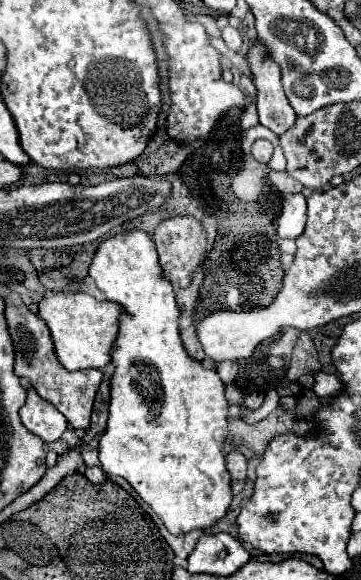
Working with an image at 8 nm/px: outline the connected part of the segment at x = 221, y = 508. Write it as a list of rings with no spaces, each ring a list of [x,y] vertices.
[[[132,230],[104,240],[88,272],[104,298],[120,304],[124,310],[120,316],[120,336],[116,338],[110,360],[114,364],[110,378],[110,414],[98,446],[100,464],[106,474],[128,480],[172,534],[208,528],[226,514],[232,502],[230,474],[222,452],[228,438],[228,408],[232,406],[224,396],[224,382],[214,368],[204,368],[202,362],[186,352],[178,330],[180,310],[174,300],[174,288],[166,280],[156,246],[146,232]]]

